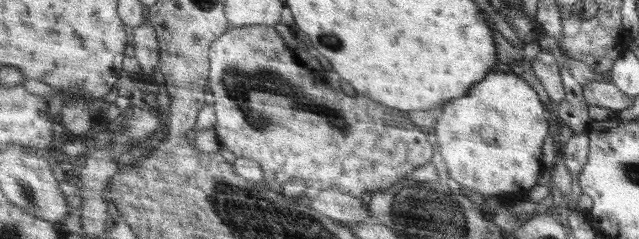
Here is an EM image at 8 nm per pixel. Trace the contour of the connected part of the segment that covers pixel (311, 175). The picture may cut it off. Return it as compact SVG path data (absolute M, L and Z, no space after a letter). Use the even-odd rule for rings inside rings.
M254 24L230 27L226 33L212 42L210 57L209 96L214 97L212 104L216 115L216 124L213 129L221 145L237 158L250 159L262 167L262 173L264 173L262 184L268 185L269 182L276 182L276 184L284 185L286 182L300 178L306 183L309 195L310 192L314 194L336 187L356 197L362 197L365 193L386 197L394 184L406 175L410 175L418 167L431 162L433 150L429 140L426 139L426 132L413 123L405 111L378 104L370 100L368 96L364 98L366 100L364 102L360 94L350 98L344 92L336 92L336 90L330 90L326 84L320 84L316 80L318 78L316 74L302 68L296 62L296 58L292 58L292 50L284 44L284 40L276 34L272 26ZM334 104L336 104L336 122L338 122L336 140L334 140L334 122L332 122ZM344 112L348 114L348 118L352 112L352 124L356 124L356 128L358 126L362 128L360 122L368 124L368 160L366 156L362 156L362 150L356 150L356 148L352 150L346 144L344 132L348 130L346 128L348 124L346 124Z

